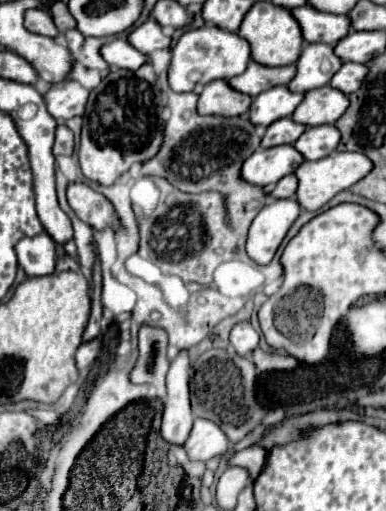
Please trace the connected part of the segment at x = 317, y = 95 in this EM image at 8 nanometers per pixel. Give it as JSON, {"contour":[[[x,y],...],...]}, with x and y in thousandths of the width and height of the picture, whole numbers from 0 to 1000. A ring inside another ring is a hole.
{"contour":[[[858,168],[816,172],[790,184],[790,196],[759,223],[764,239],[795,247],[832,247],[832,243],[868,243],[899,215],[904,192],[883,176]]]}

